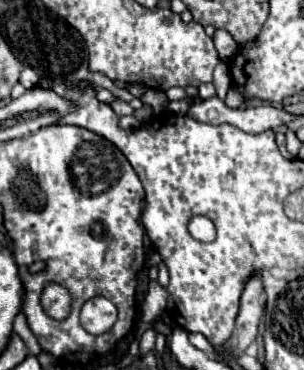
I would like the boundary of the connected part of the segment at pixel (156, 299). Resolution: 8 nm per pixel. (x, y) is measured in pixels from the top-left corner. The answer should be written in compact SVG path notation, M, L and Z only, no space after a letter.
M150 282L146 302L144 302L142 310L140 310L140 320L152 322L154 318L158 318L158 314L166 308L166 298L168 298L168 292L164 288L160 288L158 282Z

